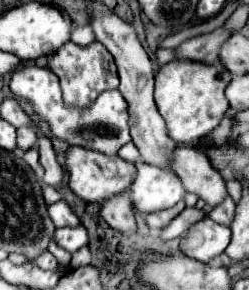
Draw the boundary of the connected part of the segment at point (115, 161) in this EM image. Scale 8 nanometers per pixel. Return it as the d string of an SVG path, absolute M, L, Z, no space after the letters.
M69 147L65 151L65 163L67 163L67 175L69 175L69 181L67 181L69 189L83 201L95 201L95 203L101 203L109 195L129 189L129 183L133 181L133 171L135 171L135 163L123 161L119 155L113 155L113 157L101 155L85 147Z

